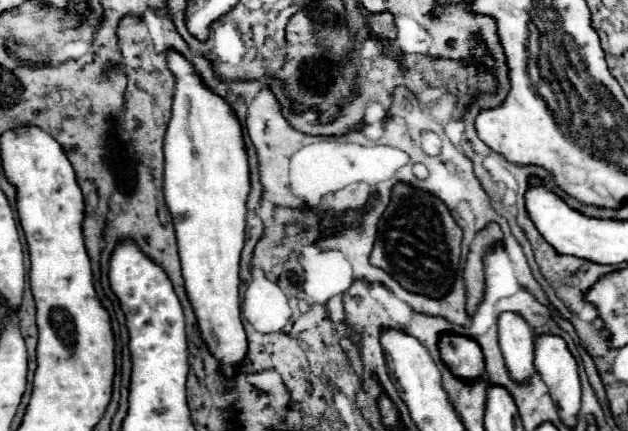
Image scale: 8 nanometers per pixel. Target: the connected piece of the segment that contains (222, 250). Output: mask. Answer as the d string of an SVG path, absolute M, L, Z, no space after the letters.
M171 50L167 62L177 78L177 86L173 96L173 116L163 142L163 192L175 224L185 290L209 350L213 350L221 362L241 362L241 354L245 354L245 330L239 308L239 256L245 242L245 202L249 194L249 164L243 132L231 106L203 86L195 68L181 54Z

